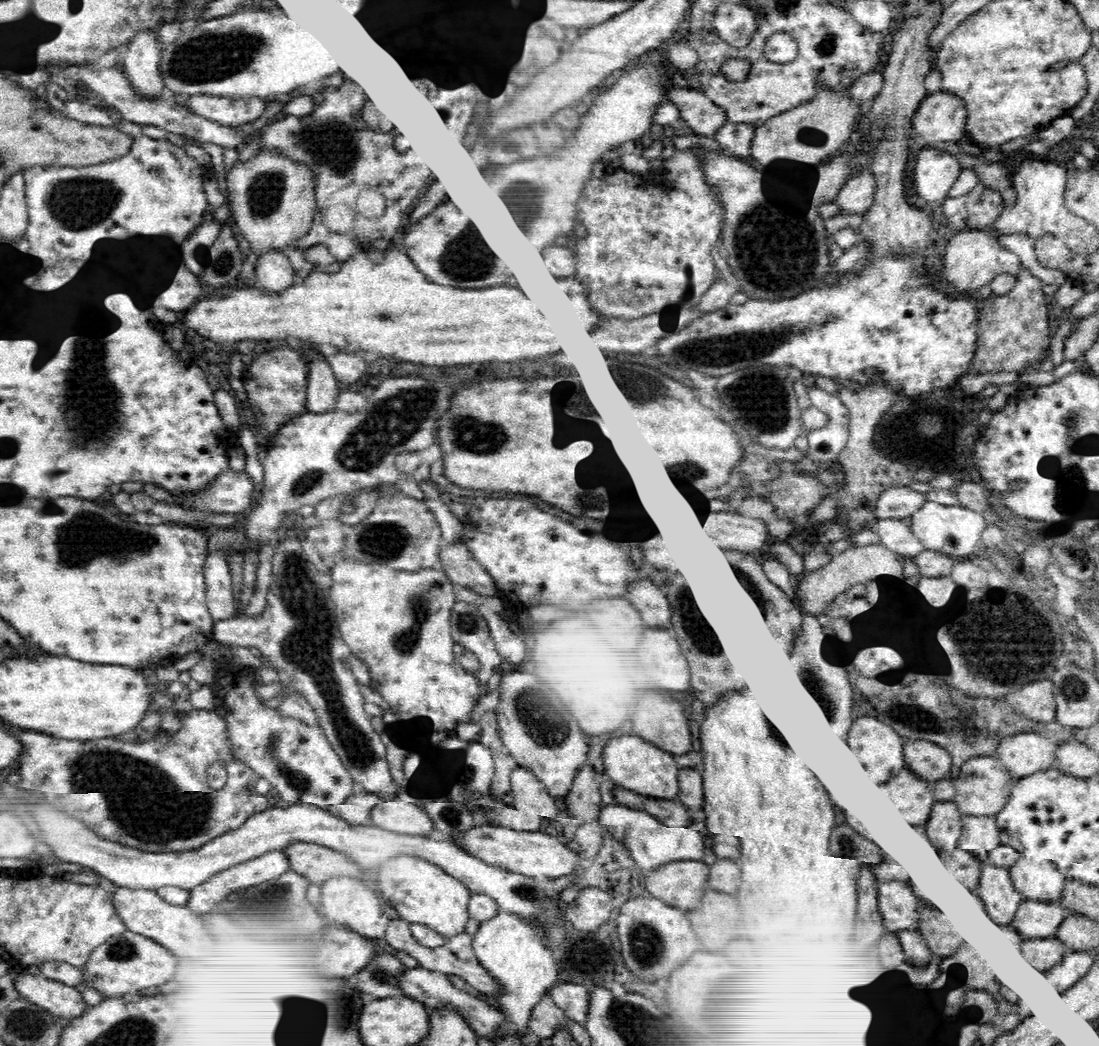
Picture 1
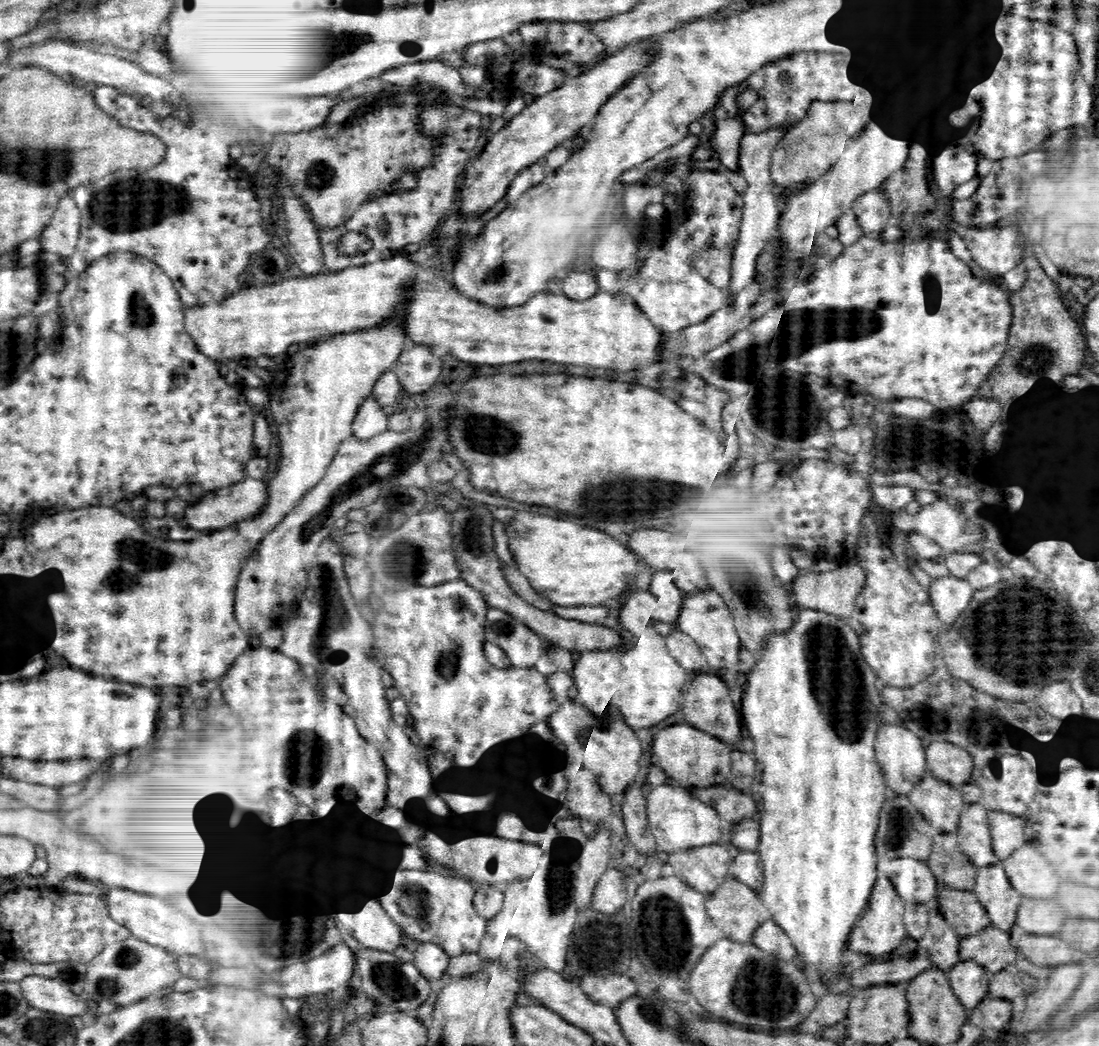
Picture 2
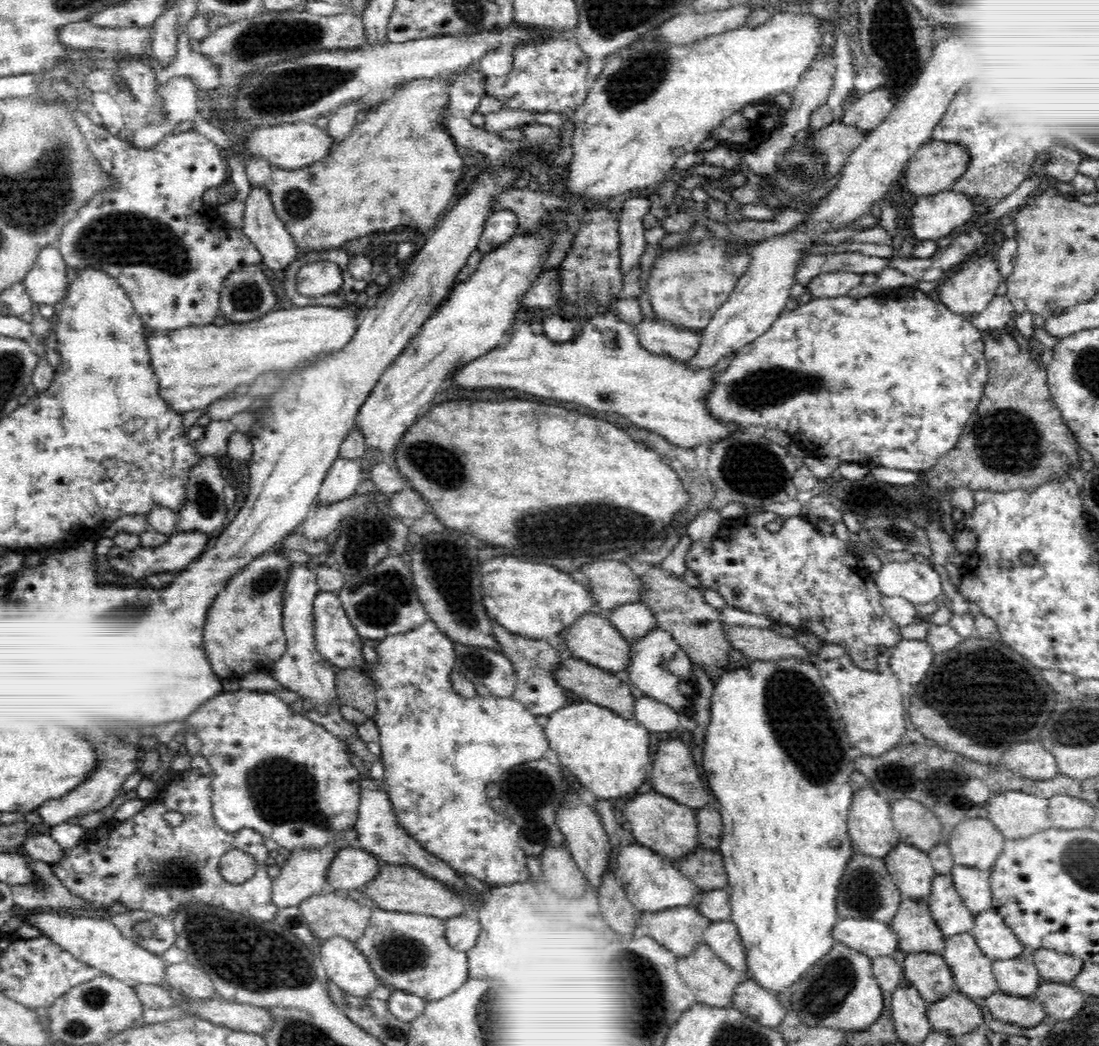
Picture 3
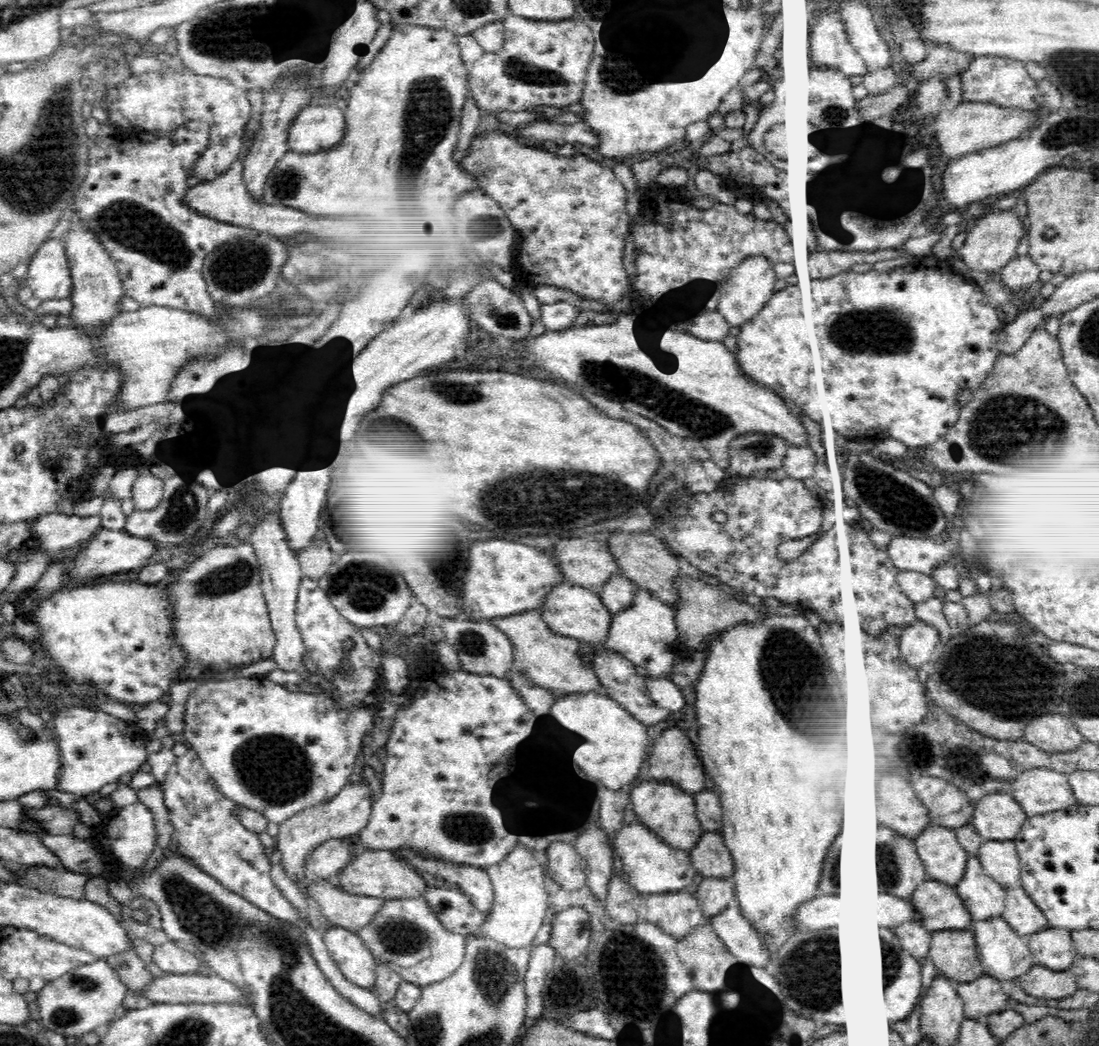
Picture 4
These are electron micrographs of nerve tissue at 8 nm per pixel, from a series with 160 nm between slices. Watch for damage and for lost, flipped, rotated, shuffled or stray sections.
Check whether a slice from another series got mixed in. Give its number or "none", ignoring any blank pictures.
none

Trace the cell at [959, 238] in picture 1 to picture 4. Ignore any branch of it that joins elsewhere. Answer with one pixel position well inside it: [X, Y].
[992, 242]

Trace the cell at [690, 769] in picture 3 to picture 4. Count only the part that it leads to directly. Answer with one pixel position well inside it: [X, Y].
[672, 760]

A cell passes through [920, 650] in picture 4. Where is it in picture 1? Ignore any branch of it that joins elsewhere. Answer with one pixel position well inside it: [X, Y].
[935, 597]

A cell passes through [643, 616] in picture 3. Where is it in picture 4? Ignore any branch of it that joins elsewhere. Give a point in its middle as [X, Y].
[617, 594]

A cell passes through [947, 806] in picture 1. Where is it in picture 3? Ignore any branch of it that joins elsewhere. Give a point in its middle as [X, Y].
[954, 918]

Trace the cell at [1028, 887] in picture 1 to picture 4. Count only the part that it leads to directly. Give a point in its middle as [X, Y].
[1020, 914]

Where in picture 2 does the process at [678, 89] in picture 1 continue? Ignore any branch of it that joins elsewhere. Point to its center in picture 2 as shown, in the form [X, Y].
[726, 135]

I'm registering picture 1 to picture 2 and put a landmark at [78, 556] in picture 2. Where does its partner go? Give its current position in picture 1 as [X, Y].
[41, 542]

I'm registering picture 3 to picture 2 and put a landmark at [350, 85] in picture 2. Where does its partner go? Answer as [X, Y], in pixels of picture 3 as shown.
[328, 121]

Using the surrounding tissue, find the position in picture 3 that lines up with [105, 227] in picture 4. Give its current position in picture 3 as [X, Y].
[107, 244]

